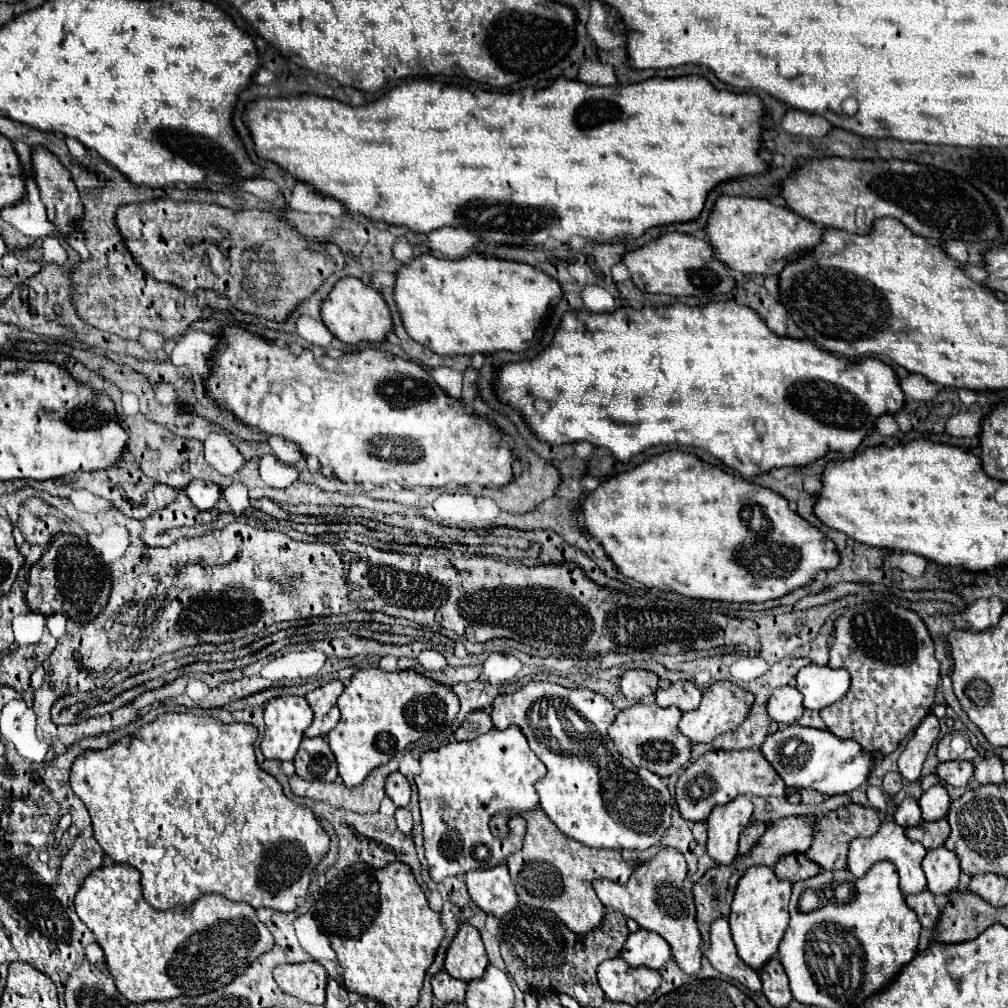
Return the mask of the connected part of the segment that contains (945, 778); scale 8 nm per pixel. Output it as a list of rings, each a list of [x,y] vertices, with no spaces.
[[[946,761],[938,763],[936,775],[942,783],[952,787],[968,787],[974,775],[974,763],[970,761]]]

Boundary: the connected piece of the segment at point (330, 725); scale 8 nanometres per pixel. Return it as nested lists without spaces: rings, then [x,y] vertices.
[[[330,681],[314,691],[308,691],[304,697],[314,713],[310,727],[304,731],[304,737],[326,737],[330,729],[334,729],[340,721],[336,699],[344,691],[342,681]]]

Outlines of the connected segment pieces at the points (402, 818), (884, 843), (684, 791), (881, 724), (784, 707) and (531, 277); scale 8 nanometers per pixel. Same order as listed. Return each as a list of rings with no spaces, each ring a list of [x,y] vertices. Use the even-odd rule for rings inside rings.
[[[400,807],[400,809],[396,809],[396,825],[398,825],[398,829],[402,831],[402,833],[410,833],[412,831],[412,815],[410,815],[410,811],[408,811],[408,807]]]
[[[882,823],[878,833],[874,833],[874,837],[856,837],[852,843],[850,843],[850,853],[848,853],[848,869],[856,875],[856,877],[862,877],[870,865],[874,865],[876,861],[892,861],[896,867],[898,867],[898,873],[900,873],[900,891],[902,895],[912,895],[912,893],[920,893],[926,889],[926,875],[920,867],[922,859],[926,855],[926,849],[924,845],[920,845],[918,841],[912,841],[904,835],[904,829],[896,823]]]
[[[714,749],[704,753],[700,759],[690,763],[676,781],[676,805],[682,815],[682,819],[690,823],[706,821],[708,813],[720,805],[726,803],[738,795],[748,797],[784,797],[784,781],[780,775],[772,769],[772,765],[764,759],[760,751],[724,751]]]
[[[880,599],[864,601],[852,609],[846,609],[834,621],[832,637],[834,641],[830,645],[828,667],[846,669],[850,673],[850,689],[840,701],[820,709],[820,719],[826,723],[828,731],[844,739],[858,741],[864,751],[882,749],[890,755],[892,751],[896,751],[900,741],[920,725],[934,703],[940,663],[934,657],[934,643],[930,639],[930,633],[924,621],[914,611]]]
[[[778,687],[770,693],[766,701],[766,711],[772,721],[778,723],[796,723],[802,715],[802,697],[796,687]]]
[[[430,253],[420,255],[400,269],[394,289],[394,299],[408,335],[438,355],[524,351],[550,305],[556,305],[562,295],[560,283],[542,269],[482,253],[472,253],[464,259],[438,259]]]

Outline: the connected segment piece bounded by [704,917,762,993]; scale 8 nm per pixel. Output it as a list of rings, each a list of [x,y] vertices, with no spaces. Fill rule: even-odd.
[[[718,917],[716,921],[712,921],[712,925],[710,925],[710,949],[704,955],[720,973],[740,981],[744,987],[748,987],[748,991],[756,993],[762,989],[758,973],[752,967],[744,965],[744,961],[740,961],[740,957],[738,957],[726,917]]]

